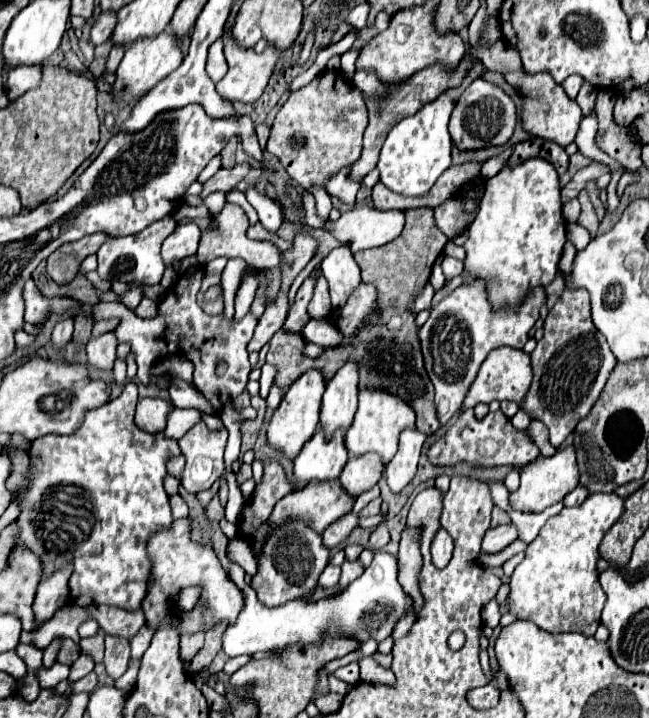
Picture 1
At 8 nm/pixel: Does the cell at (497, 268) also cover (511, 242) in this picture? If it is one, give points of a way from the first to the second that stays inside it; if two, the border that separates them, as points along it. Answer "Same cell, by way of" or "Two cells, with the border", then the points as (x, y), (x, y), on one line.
Same cell, by way of (497, 265)

